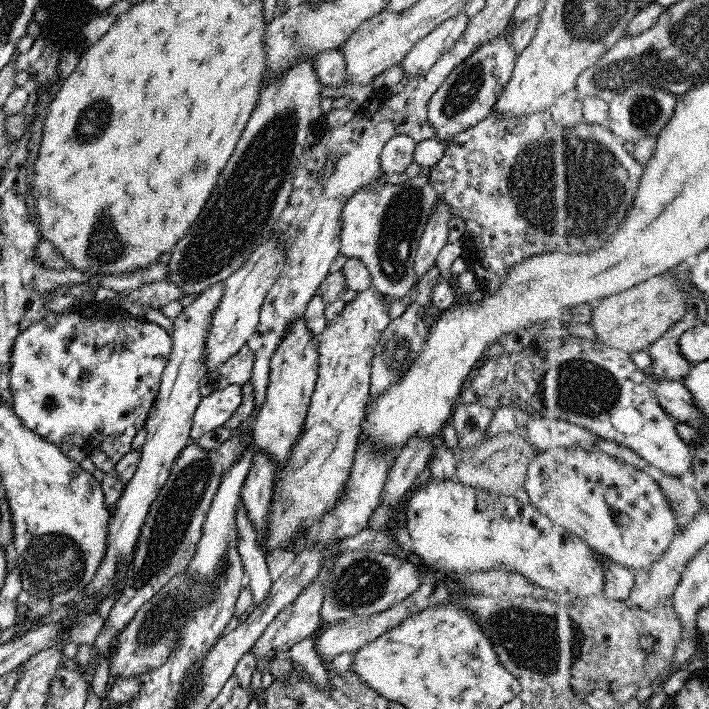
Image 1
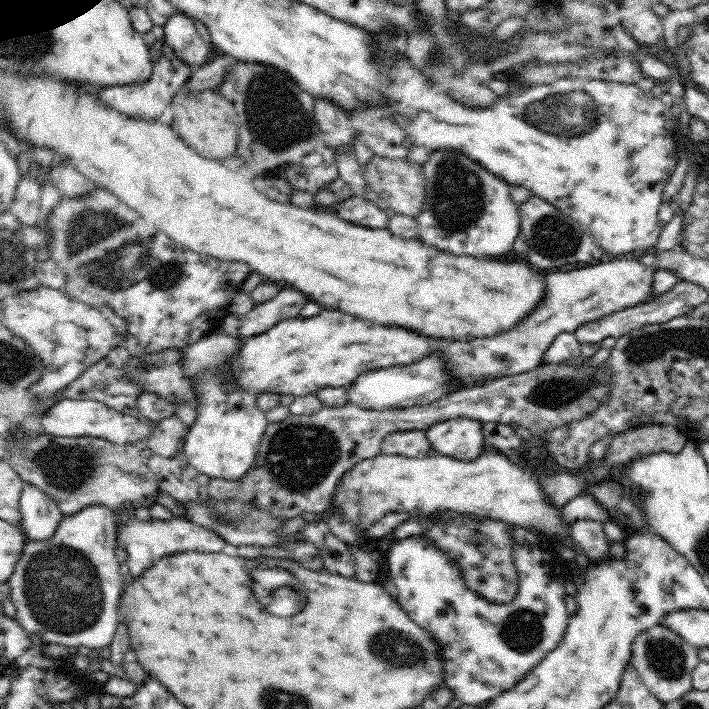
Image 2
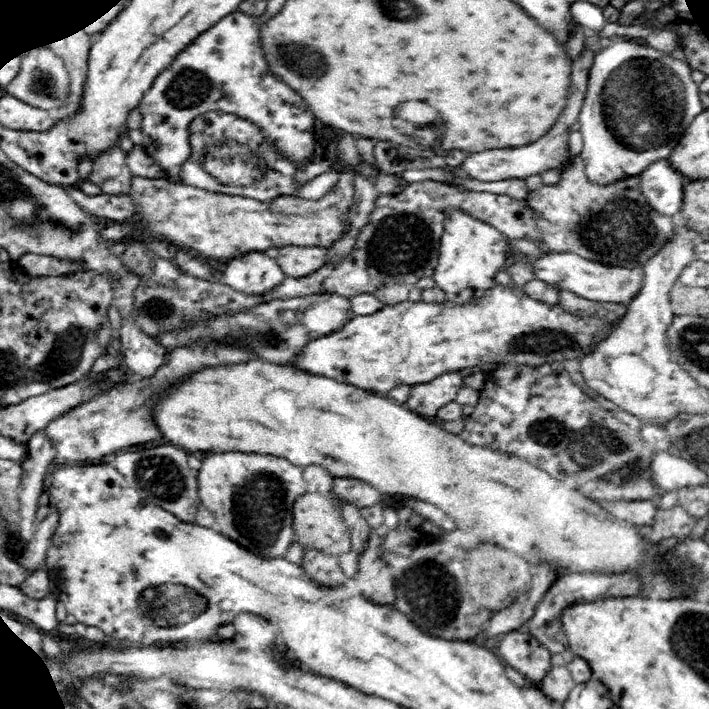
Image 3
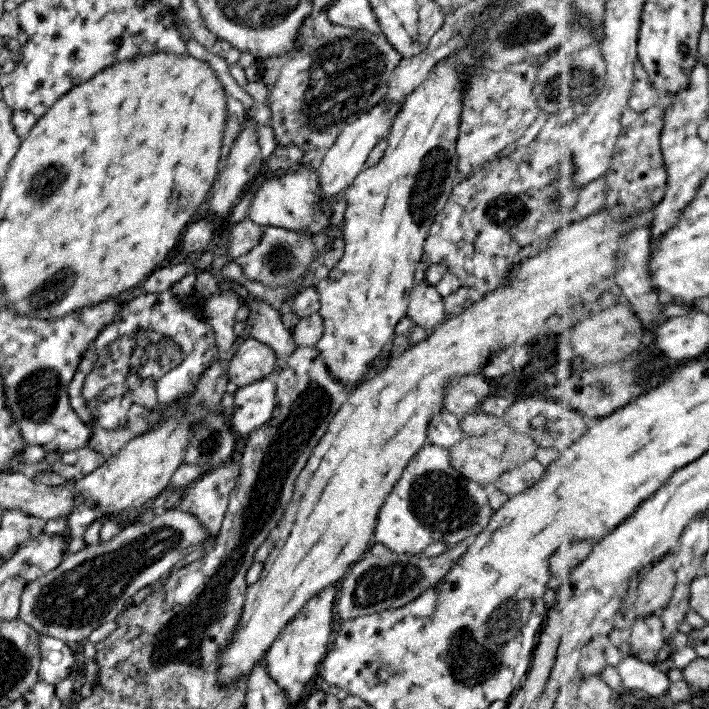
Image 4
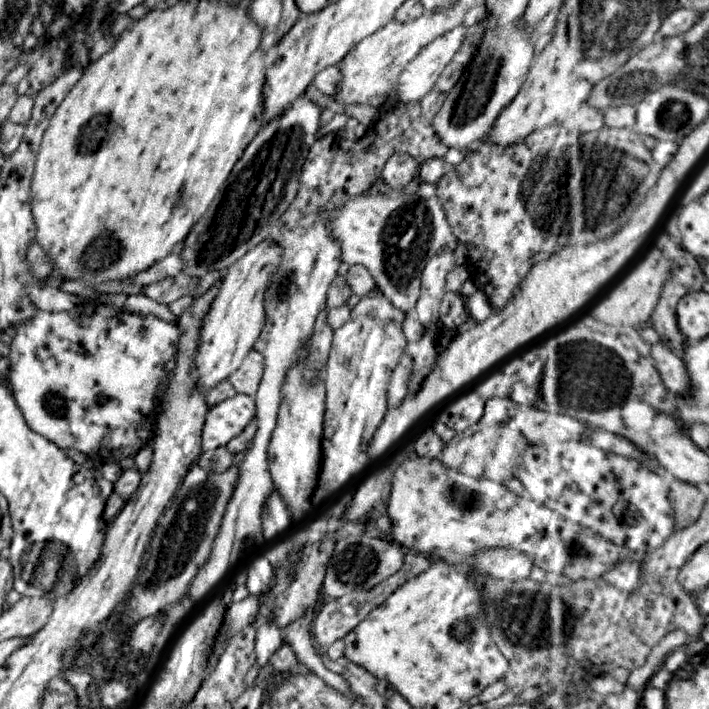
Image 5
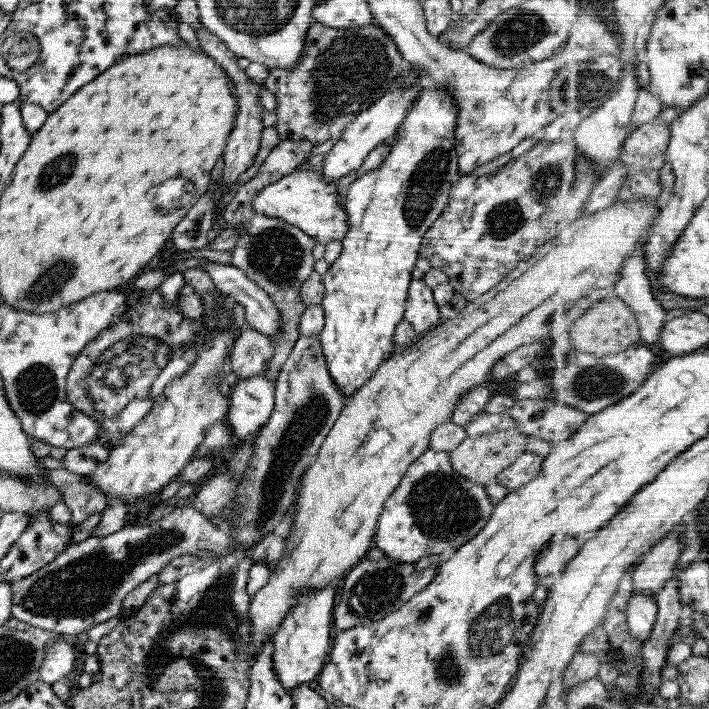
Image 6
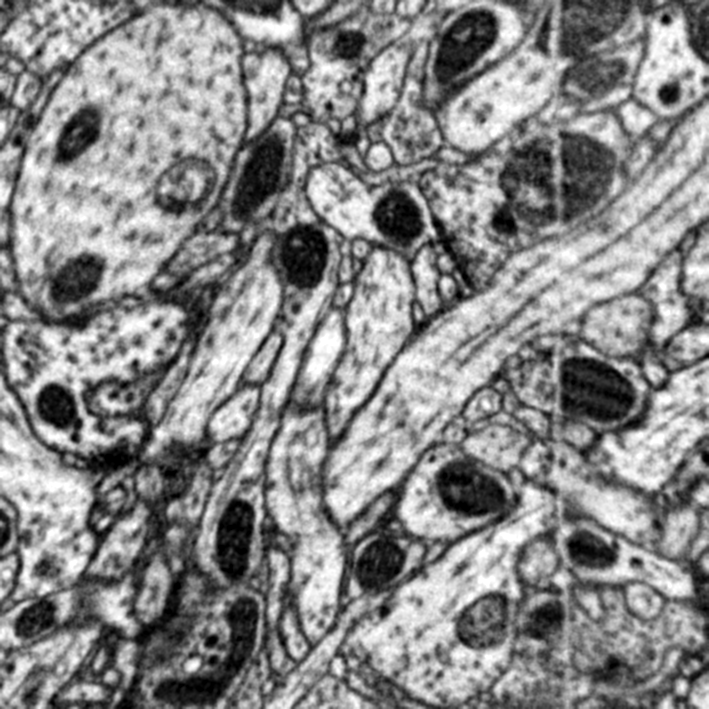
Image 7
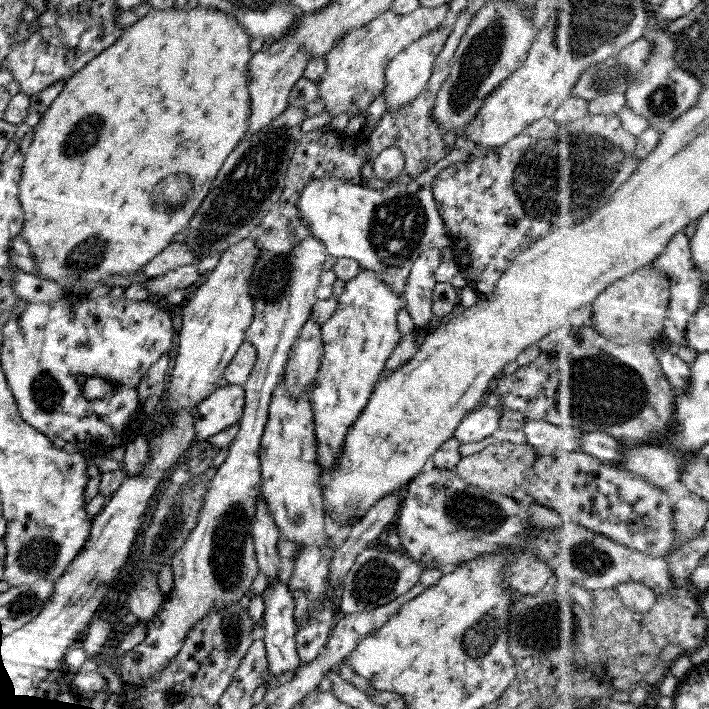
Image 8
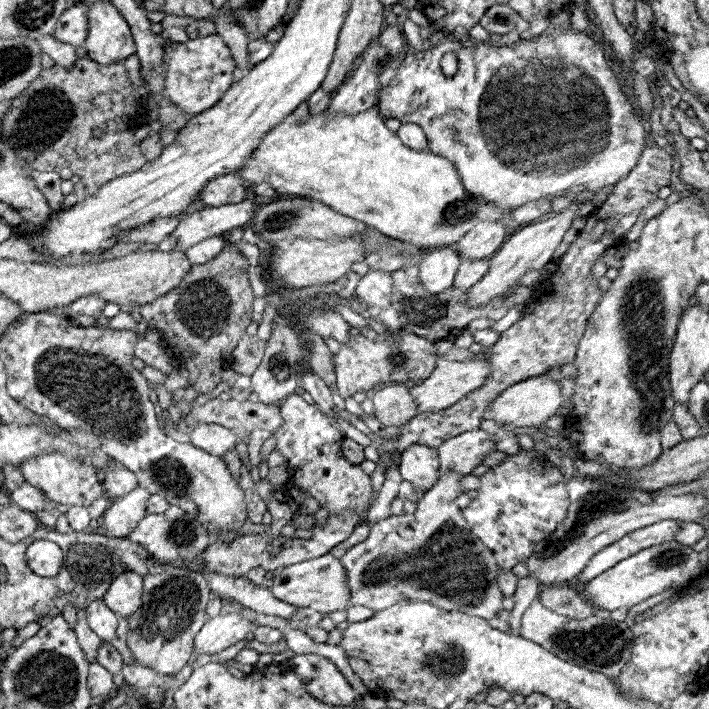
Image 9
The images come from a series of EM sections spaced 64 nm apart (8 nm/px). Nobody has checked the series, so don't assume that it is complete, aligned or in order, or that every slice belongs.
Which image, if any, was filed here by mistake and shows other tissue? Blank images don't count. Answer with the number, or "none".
9

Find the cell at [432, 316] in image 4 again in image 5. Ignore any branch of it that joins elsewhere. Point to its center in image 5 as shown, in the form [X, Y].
[433, 285]

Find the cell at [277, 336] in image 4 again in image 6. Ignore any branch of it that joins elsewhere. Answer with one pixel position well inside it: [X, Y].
[261, 315]

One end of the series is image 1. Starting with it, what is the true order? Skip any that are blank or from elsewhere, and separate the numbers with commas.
1, 5, 8, 7, 2, 3, 6, 4

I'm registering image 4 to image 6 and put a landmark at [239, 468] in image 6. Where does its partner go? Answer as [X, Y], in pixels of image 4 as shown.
[233, 468]

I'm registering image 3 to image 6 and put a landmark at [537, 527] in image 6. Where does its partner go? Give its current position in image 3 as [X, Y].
[277, 602]

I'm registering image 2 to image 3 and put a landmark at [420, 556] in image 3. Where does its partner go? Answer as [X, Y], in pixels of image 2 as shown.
[288, 152]

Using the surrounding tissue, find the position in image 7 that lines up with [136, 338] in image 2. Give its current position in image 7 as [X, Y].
[447, 167]

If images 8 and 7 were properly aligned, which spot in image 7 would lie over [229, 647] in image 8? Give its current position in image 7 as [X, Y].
[241, 638]

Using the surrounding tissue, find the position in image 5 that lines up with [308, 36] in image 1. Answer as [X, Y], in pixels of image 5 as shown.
[313, 52]

